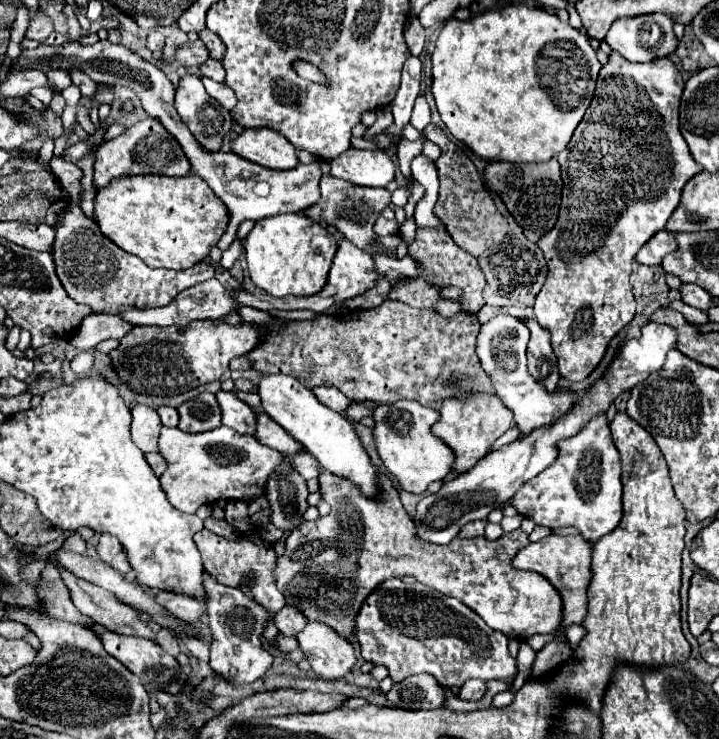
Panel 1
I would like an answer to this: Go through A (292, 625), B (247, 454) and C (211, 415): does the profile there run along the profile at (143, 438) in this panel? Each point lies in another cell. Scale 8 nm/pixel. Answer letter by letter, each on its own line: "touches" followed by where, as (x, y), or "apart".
A: apart
B: touches (158, 438)
C: apart

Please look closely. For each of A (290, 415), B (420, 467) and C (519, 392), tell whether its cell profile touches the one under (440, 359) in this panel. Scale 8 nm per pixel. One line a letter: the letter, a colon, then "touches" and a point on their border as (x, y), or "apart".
A: touches (287, 374)
B: touches (420, 403)
C: touches (480, 361)

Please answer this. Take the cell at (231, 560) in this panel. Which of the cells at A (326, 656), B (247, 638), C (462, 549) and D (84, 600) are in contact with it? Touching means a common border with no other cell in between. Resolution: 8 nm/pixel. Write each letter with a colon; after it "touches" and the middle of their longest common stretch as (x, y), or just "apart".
A: apart
B: touches (219, 582)
C: touches (275, 582)
D: apart

